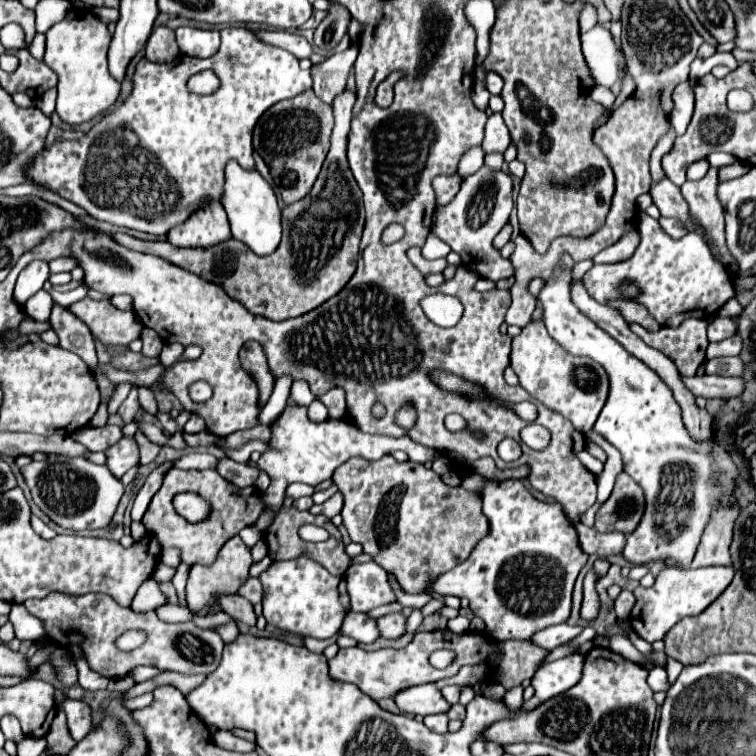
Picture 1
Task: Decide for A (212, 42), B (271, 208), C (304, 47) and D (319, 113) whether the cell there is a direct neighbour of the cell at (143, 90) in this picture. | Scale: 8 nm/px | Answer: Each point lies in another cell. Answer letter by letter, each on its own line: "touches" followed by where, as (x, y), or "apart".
A: touches (208, 56)
B: touches (224, 173)
C: touches (275, 45)
D: touches (268, 110)

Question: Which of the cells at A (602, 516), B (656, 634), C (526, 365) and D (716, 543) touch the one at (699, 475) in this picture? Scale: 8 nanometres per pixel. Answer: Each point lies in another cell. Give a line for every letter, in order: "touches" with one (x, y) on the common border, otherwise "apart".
A: touches (642, 493)
B: touches (681, 567)
C: touches (587, 358)
D: touches (705, 529)

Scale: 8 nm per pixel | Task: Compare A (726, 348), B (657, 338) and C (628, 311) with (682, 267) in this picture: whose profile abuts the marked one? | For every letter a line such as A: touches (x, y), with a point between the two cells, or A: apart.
A: apart
B: touches (682, 322)
C: touches (647, 311)

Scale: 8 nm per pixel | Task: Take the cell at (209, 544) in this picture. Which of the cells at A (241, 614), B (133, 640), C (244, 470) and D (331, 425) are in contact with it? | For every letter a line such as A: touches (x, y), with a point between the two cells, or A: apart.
A: apart
B: apart
C: touches (232, 482)
D: touches (262, 508)

